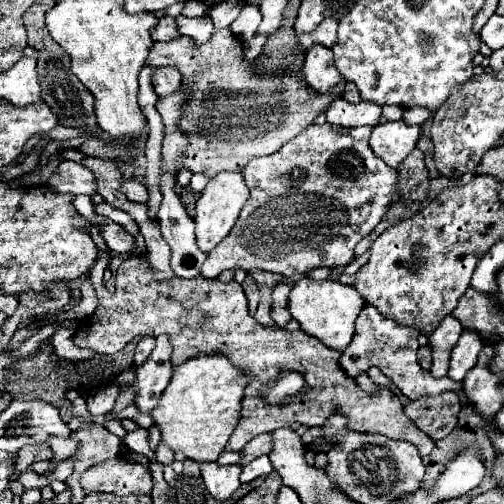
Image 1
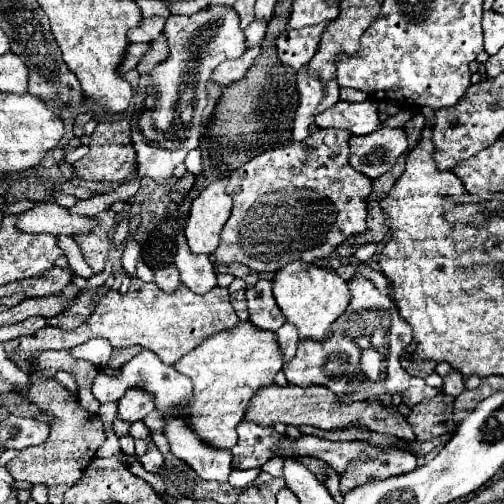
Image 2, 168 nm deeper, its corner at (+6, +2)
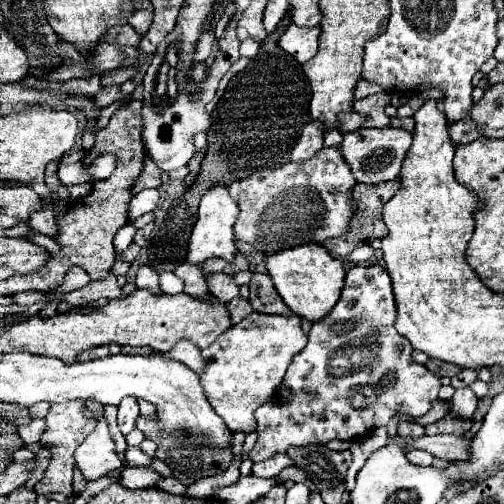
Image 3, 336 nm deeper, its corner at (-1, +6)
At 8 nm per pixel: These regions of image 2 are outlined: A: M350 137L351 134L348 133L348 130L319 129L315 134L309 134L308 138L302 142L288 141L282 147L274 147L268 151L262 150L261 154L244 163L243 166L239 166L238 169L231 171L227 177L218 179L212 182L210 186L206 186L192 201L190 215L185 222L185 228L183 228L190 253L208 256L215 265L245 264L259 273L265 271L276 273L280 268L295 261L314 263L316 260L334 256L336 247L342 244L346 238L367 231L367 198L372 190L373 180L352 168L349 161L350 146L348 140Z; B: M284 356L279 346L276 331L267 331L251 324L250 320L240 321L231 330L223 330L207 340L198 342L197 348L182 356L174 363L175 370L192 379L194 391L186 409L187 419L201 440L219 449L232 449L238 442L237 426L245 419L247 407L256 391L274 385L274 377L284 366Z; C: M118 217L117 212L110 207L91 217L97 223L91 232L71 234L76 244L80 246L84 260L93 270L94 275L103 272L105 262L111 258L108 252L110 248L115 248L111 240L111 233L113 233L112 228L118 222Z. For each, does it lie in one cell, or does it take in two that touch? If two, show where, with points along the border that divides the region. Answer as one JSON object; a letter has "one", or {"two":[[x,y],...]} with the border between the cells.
{"A":{"two":[[227,177],[224,191],[232,201],[230,215],[220,232],[219,244],[210,257]]},"B":"one","C":"one"}

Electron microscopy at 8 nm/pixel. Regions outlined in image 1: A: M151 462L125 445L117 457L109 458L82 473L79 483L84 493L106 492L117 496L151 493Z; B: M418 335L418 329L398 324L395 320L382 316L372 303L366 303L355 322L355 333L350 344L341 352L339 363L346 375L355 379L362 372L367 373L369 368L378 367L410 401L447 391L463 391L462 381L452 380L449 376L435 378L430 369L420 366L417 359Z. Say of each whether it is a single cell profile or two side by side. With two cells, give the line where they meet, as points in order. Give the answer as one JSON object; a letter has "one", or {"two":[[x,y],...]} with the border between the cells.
{"A":{"two":[[116,458],[139,463],[149,471]]},"B":"one"}

